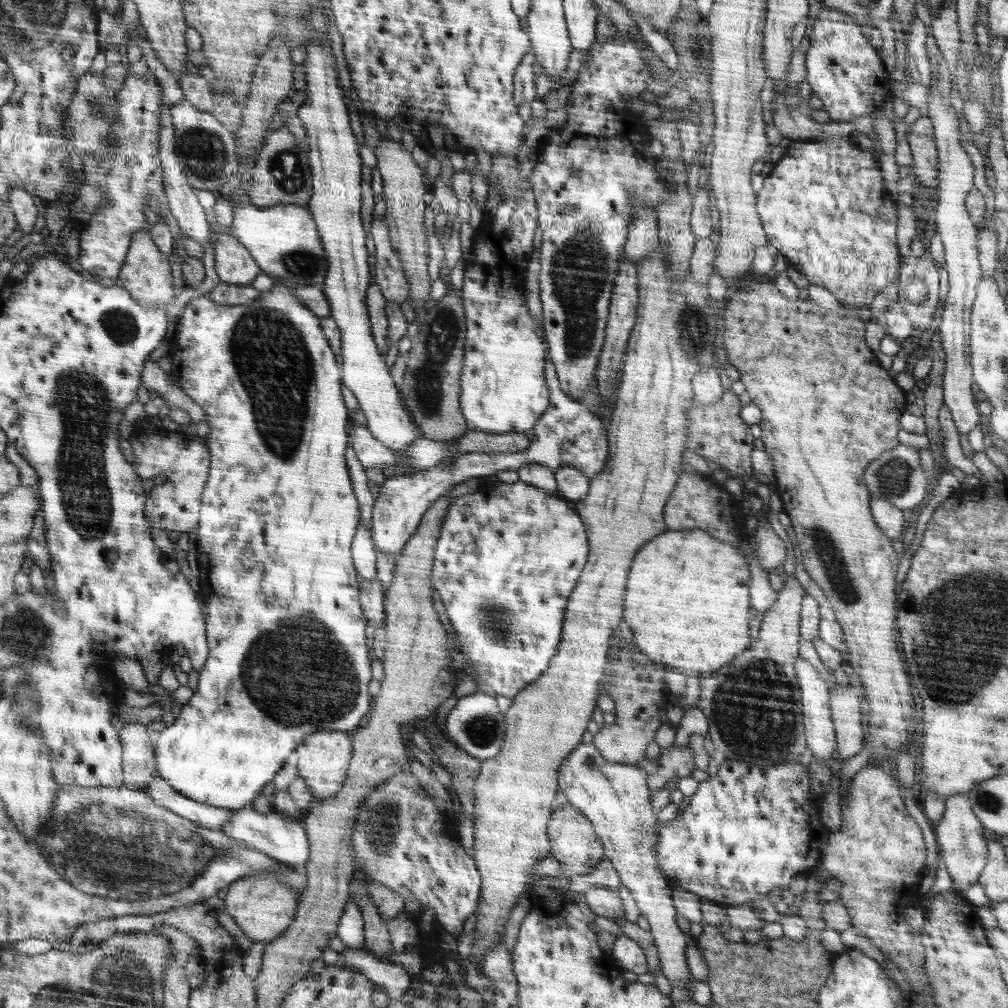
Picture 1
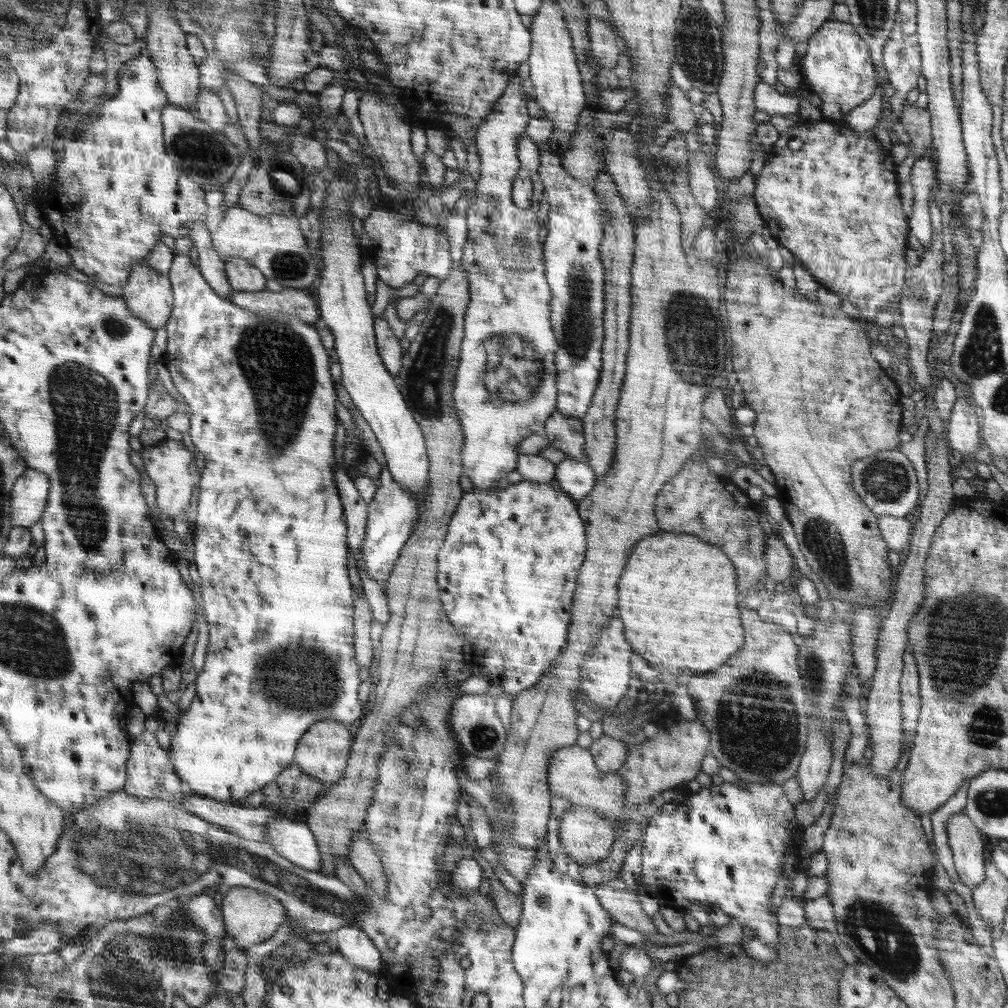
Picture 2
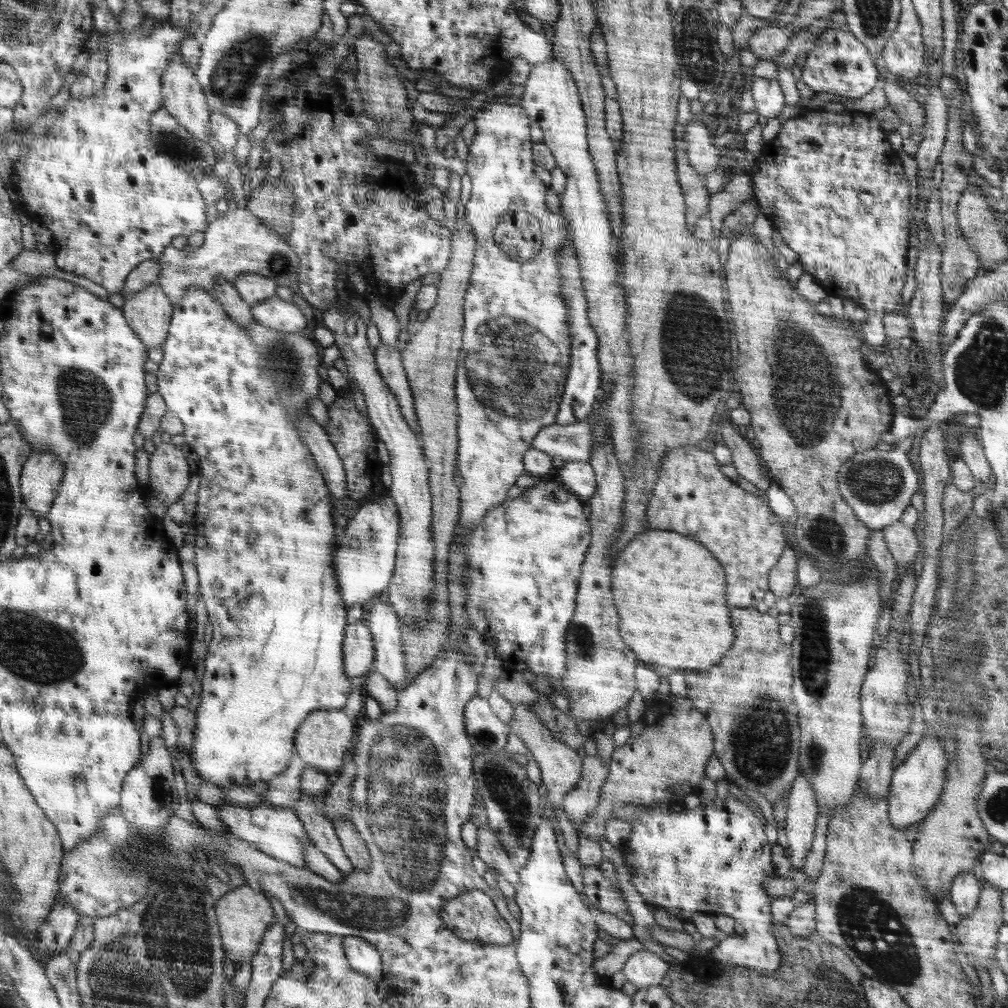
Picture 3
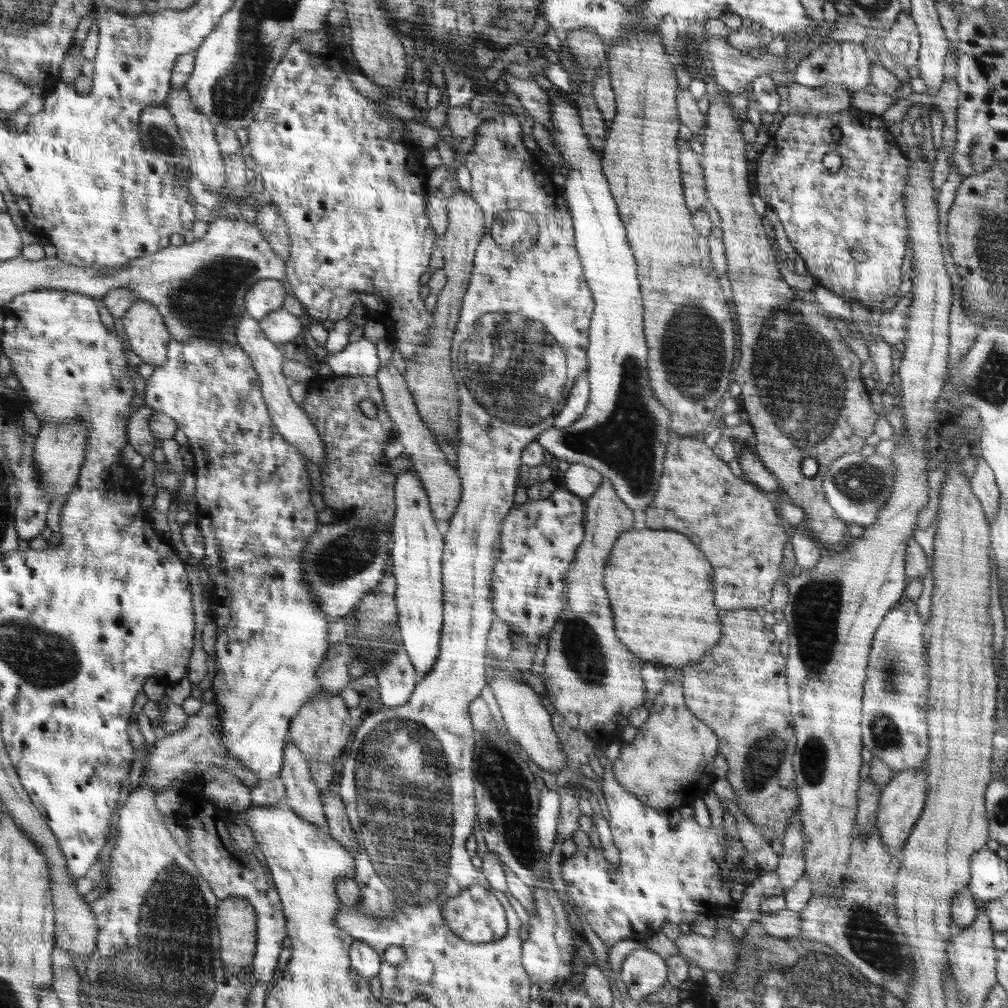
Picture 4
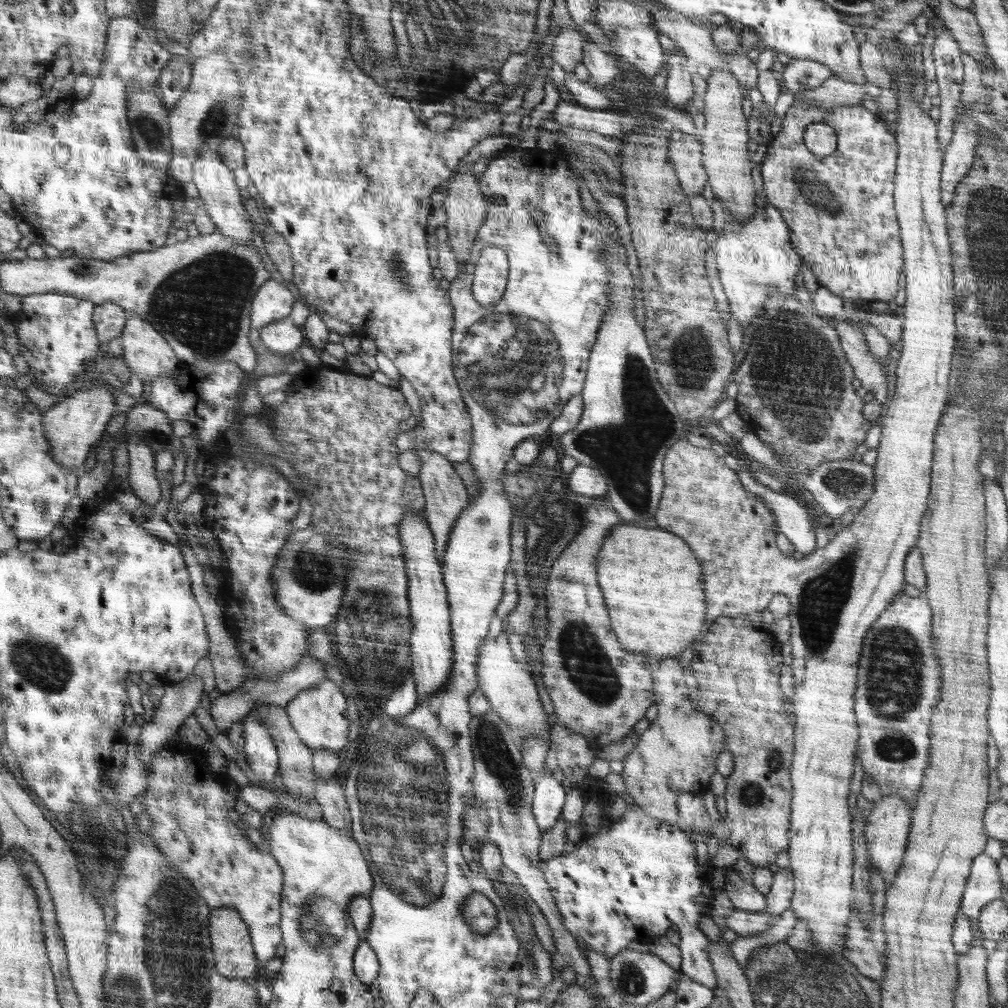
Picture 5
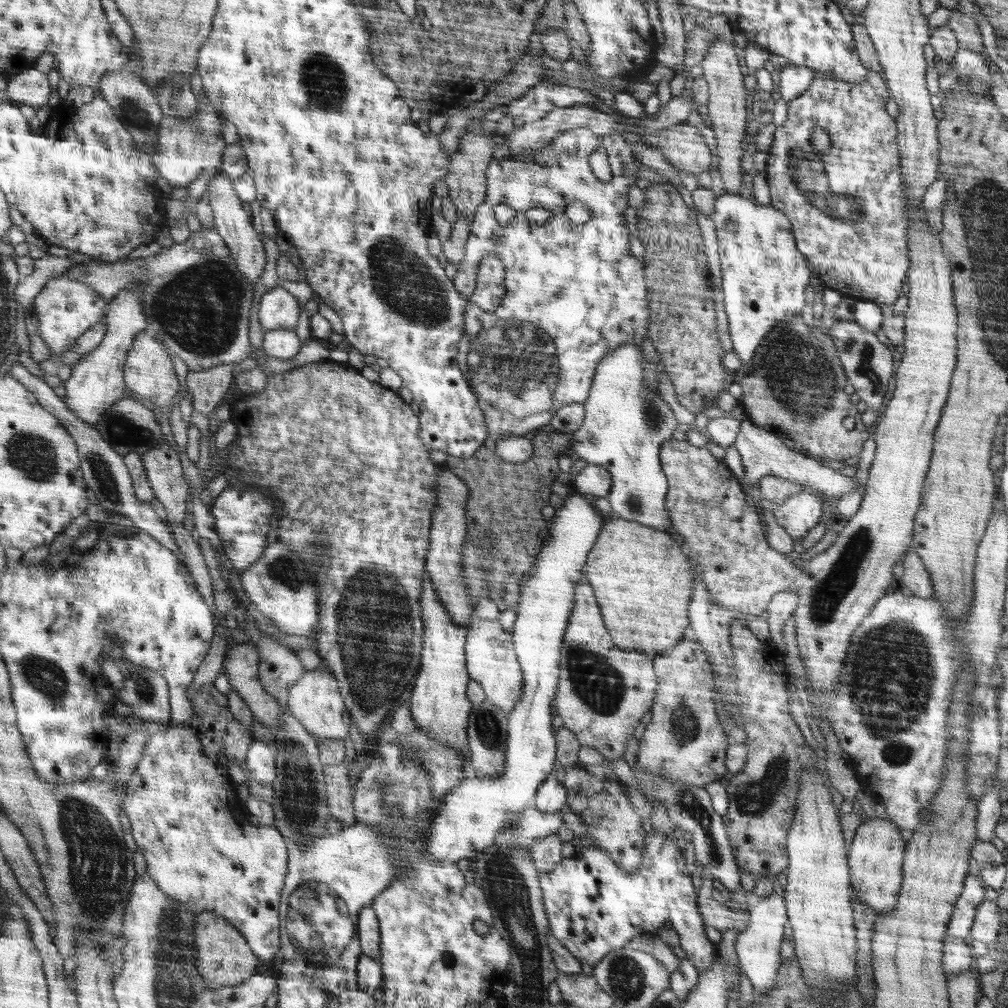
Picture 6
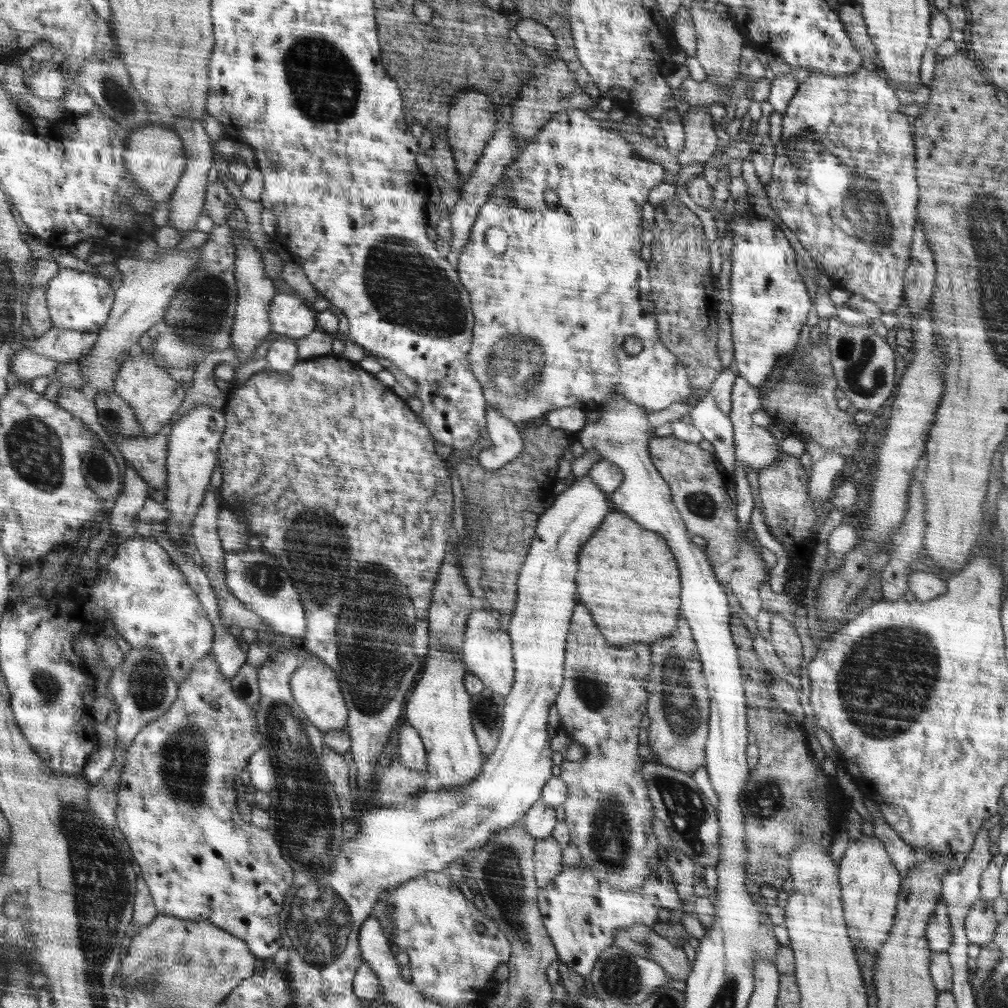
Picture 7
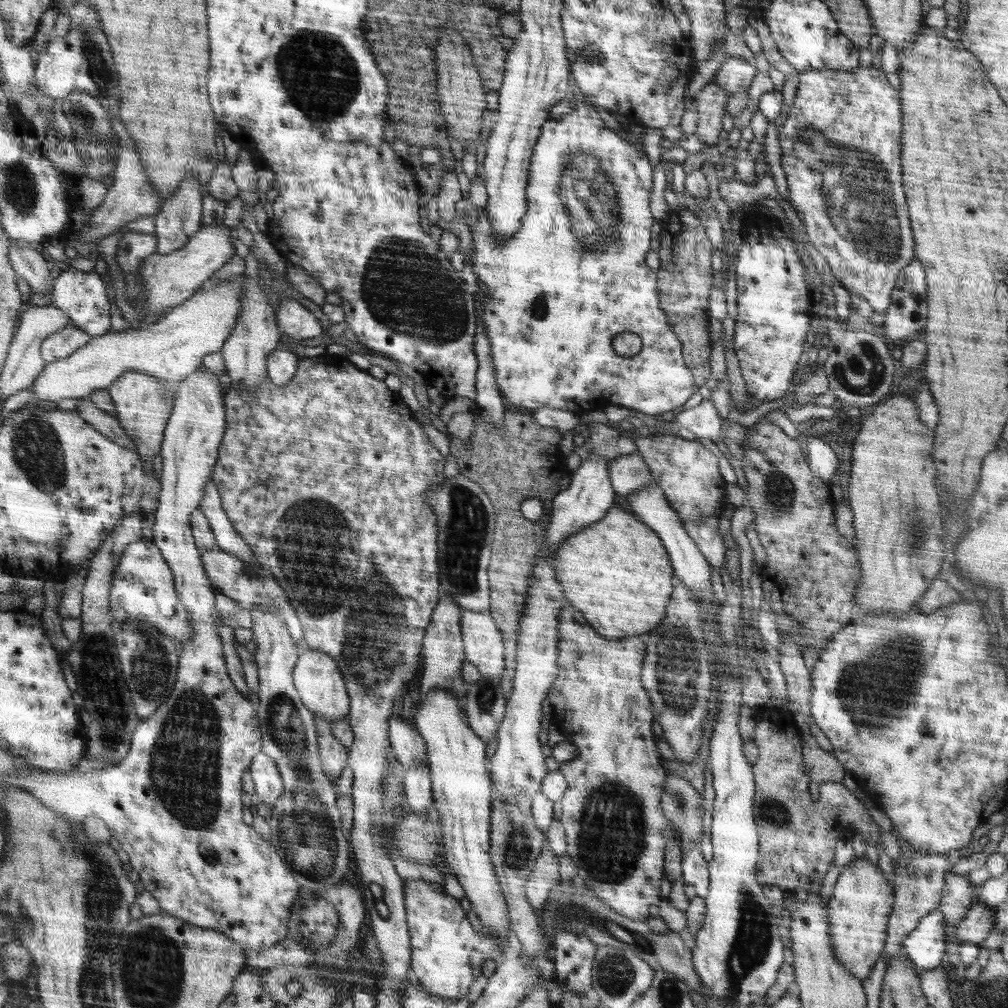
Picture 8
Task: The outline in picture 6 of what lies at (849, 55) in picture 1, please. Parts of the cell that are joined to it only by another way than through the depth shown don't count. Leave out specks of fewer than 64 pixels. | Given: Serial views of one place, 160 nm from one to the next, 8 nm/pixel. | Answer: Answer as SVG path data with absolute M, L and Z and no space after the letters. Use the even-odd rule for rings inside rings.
M787 65L780 70L780 84L778 91L780 99L789 103L797 97L807 93L814 80L813 68L804 66Z

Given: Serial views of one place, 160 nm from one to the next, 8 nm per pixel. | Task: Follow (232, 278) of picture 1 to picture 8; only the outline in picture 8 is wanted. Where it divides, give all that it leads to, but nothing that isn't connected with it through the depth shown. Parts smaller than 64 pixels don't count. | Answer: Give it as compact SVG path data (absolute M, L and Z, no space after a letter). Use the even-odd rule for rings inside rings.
M294 299L280 300L275 320L282 333L298 340L322 335L322 326L318 318Z

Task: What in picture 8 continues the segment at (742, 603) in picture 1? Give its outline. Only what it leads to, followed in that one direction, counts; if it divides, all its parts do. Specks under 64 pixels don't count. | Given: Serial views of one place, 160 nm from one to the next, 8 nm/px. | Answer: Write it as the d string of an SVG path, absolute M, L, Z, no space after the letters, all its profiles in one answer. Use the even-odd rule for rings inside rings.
M621 508L608 511L604 522L596 522L596 526L588 526L588 530L568 538L568 542L560 546L556 558L560 558L560 582L564 582L564 590L568 590L568 602L578 610L584 610L584 618L588 618L588 622L606 638L622 640L624 636L652 632L664 618L666 602L672 594L672 566L656 532L638 522L632 514Z

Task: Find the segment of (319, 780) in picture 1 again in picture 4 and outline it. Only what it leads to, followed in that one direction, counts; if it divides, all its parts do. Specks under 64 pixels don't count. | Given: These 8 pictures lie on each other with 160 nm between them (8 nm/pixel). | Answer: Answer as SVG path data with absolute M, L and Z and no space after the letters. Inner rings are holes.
M323 691L297 712L297 716L291 721L289 735L308 761L314 758L320 762L333 764L340 758L342 748L346 746L350 734L352 726L344 700L340 696L332 696L332 693Z

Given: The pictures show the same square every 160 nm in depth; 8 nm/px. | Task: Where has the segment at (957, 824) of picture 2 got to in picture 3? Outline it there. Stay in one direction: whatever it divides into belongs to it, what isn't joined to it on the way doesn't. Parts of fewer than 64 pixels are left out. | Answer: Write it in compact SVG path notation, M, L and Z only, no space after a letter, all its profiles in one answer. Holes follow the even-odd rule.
M972 870L964 871L952 881L949 892L958 914L960 916L970 914L976 908L981 893L978 878Z

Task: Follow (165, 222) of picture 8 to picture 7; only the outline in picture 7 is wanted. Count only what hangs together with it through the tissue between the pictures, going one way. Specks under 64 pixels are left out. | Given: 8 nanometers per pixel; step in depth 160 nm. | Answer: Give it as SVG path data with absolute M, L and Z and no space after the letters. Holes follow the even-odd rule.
M191 118L176 119L175 128L181 134L188 156L187 172L184 173L183 180L180 181L179 189L173 194L171 199L170 225L178 227L183 235L187 235L192 230L196 230L196 224L200 213L203 211L203 204L208 186L208 170L213 166L214 158L212 156L212 140L204 130L200 121L193 121Z

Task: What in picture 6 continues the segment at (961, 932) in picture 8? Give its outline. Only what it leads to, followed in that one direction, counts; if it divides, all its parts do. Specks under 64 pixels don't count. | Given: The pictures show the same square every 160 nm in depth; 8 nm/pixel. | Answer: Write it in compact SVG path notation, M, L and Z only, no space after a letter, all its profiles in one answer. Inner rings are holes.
M985 900L979 904L971 926L969 941L994 943L1001 929L1001 915L1001 908L996 901Z

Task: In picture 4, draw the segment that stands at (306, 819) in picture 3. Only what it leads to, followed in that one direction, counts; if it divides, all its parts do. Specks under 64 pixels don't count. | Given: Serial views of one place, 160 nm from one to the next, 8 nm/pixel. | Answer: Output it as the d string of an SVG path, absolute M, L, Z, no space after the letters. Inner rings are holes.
M288 735L288 741L285 745L285 760L279 777L286 787L285 805L302 818L307 819L308 822L314 823L329 833L321 801L322 790L312 781L309 761L291 741L290 735Z

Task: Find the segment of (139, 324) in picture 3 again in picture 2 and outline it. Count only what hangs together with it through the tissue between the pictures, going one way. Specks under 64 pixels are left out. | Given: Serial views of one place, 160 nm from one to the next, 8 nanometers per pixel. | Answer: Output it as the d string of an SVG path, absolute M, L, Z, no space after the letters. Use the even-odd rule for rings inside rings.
M146 258L133 266L131 280L124 287L124 300L132 312L156 330L167 326L175 309L175 287L170 274L151 267Z

